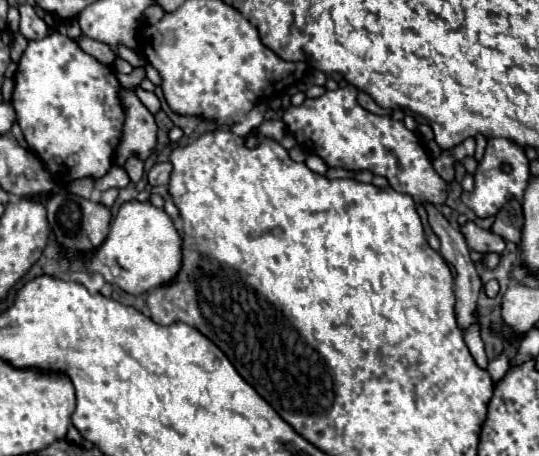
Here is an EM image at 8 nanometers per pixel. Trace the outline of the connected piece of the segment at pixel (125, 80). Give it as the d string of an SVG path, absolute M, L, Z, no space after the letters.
M145 67L134 68L134 72L129 75L118 75L116 77L120 82L120 85L126 89L134 89L136 86L140 85L140 82L146 77Z

